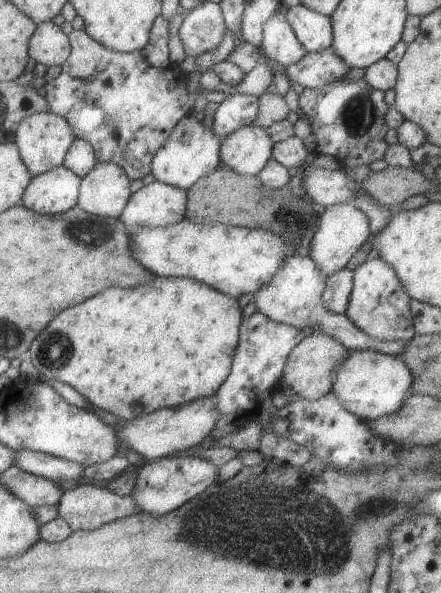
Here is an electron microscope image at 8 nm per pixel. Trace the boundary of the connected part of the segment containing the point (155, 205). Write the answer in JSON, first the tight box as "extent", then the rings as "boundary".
{"extent":[122,180,189,227],"boundary":[[[158,180],[136,191],[125,211],[122,222],[128,227],[167,227],[187,218],[189,192]]]}

